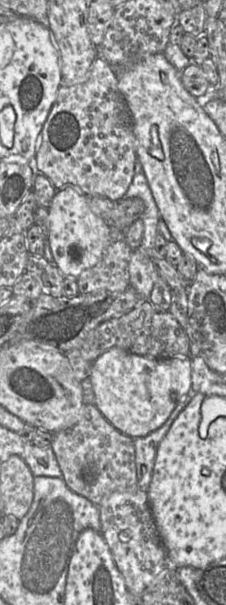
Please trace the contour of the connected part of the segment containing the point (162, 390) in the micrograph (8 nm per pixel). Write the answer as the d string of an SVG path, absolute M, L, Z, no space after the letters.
M111 348L93 363L89 376L95 406L117 430L131 438L160 428L178 402L192 392L191 357L149 358L122 348Z

